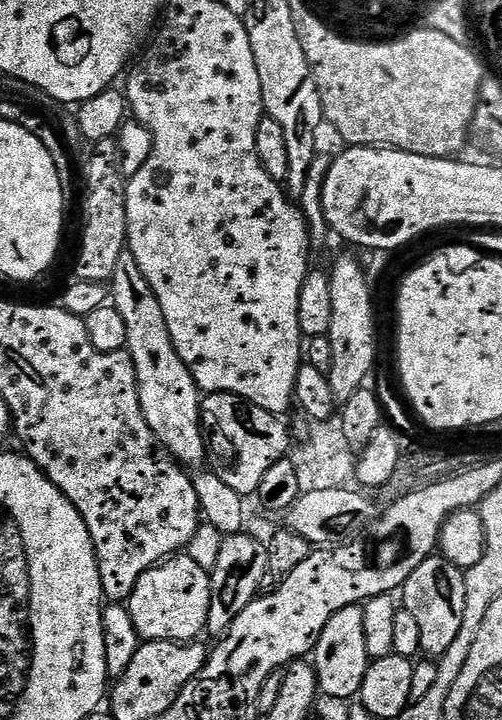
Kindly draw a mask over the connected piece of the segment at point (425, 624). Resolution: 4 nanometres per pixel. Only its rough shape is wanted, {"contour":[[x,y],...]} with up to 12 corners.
{"contour":[[444,554],[427,556],[402,589],[420,647],[439,658],[462,630],[468,582]]}

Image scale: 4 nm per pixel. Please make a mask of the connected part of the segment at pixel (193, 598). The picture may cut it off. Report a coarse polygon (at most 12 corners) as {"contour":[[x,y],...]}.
{"contour":[[194,557],[146,570],[126,603],[141,641],[207,629],[213,573]]}

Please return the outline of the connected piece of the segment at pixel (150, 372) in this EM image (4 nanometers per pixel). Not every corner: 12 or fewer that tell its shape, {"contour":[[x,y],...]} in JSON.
{"contour":[[125,250],[110,281],[160,443],[204,460],[202,393]]}

